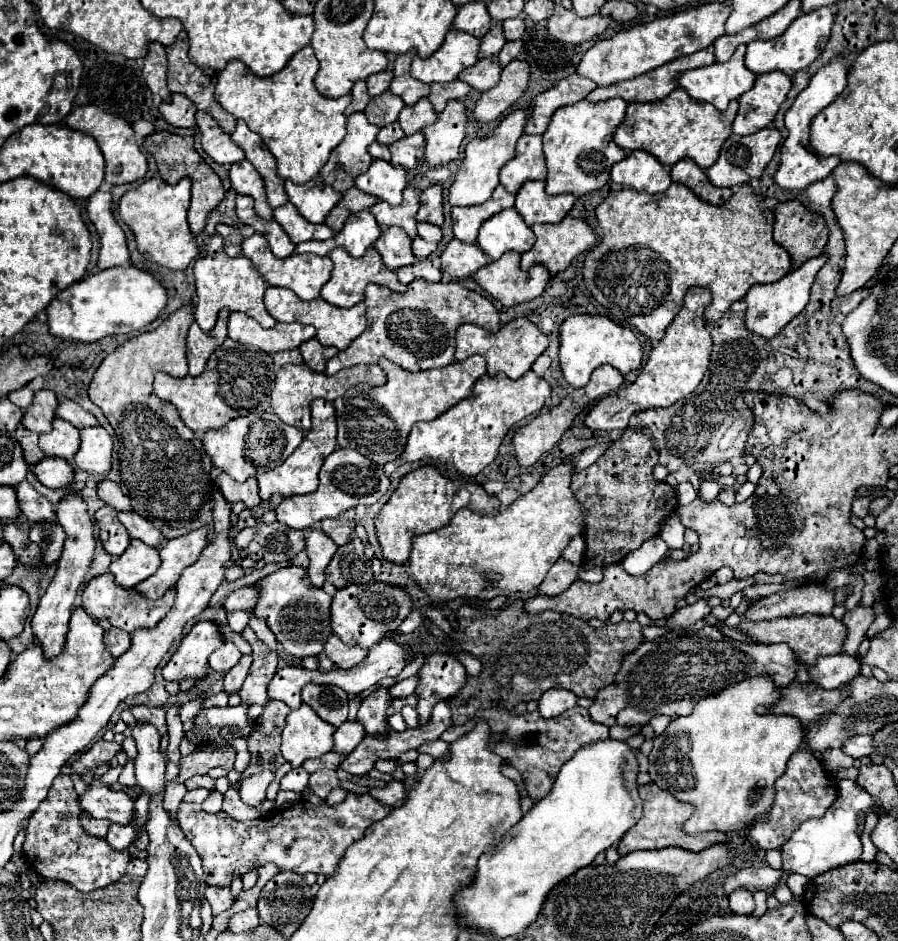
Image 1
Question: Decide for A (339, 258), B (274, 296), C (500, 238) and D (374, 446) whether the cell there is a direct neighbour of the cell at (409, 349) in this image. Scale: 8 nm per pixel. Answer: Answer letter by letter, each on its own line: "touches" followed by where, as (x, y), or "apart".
A: touches (384, 287)
B: touches (363, 331)
C: apart
D: touches (409, 369)

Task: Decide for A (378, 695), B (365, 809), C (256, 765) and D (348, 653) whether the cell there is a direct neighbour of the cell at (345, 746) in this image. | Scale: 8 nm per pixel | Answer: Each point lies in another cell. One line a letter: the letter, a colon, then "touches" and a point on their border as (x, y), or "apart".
A: touches (362, 725)
B: apart
C: apart
D: apart

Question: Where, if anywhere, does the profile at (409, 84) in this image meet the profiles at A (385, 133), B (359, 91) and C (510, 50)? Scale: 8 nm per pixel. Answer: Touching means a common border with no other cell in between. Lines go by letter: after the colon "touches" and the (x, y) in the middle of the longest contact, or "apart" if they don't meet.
A: apart
B: apart
C: apart

